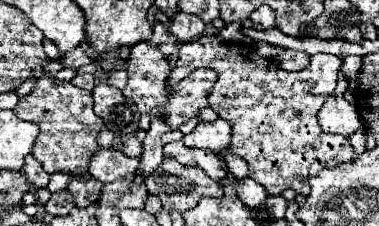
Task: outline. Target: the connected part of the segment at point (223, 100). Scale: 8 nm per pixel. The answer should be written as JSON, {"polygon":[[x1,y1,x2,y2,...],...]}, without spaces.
{"polygon":[[200,36,194,42,182,44,179,50,178,62,176,66,186,66,184,70,172,70,168,78,168,86,178,86,182,78,186,78,190,72,202,67,210,67,216,70,218,79,212,94,208,98,210,108,220,114,220,118,228,120,232,124,232,146,230,150,244,158,250,168,250,178,256,180,266,188,268,194,280,196,284,190,292,188,294,192,308,196,308,178,318,174,324,168,334,168,338,164,354,160,354,148,348,138,344,136,334,136,322,132,316,114,326,102,330,94,334,94,338,72,340,72,340,58,332,54,316,54,310,58,310,64,302,72,286,72,282,70,274,60,268,60,256,52,254,46,250,44,226,44,218,40,216,36]]}

